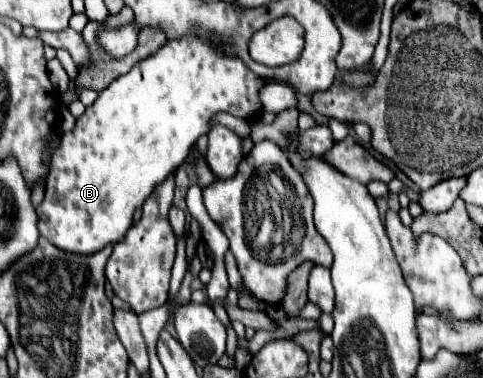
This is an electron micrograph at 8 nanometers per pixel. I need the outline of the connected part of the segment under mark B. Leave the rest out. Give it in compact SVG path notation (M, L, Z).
M184 35L182 39L174 39L174 41L168 41L160 51L156 51L156 55L136 63L136 67L132 67L126 75L114 79L104 91L98 93L98 99L94 101L94 105L90 105L84 115L80 115L76 119L76 125L72 131L66 131L62 135L62 141L58 145L58 149L52 153L52 161L50 161L50 173L48 173L48 179L46 179L46 195L44 195L44 201L38 205L38 231L44 239L48 239L52 245L60 247L62 251L68 251L68 253L80 253L80 255L92 255L100 249L104 249L106 245L114 245L114 243L120 243L120 239L124 239L126 231L132 227L132 215L134 215L134 209L138 205L144 203L144 199L152 193L152 189L162 183L172 171L178 169L178 165L186 159L190 147L198 141L198 137L202 133L208 131L208 121L214 113L218 111L228 111L236 117L242 117L242 119L248 119L248 117L254 117L258 115L260 111L260 101L258 101L258 91L260 87L264 85L264 81L254 75L238 57L226 57L226 55L220 55L220 51L214 51L212 47L216 47L216 43L208 43L208 37L198 37L198 35Z

